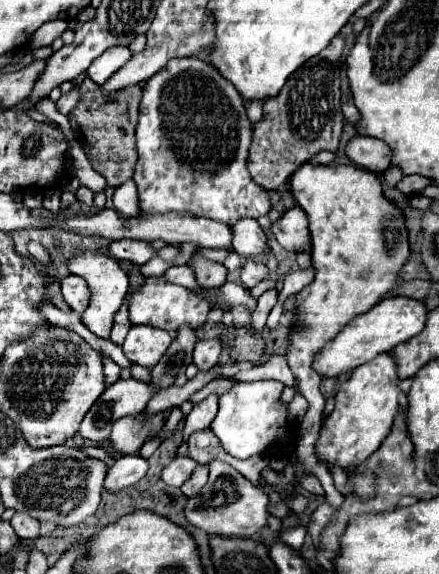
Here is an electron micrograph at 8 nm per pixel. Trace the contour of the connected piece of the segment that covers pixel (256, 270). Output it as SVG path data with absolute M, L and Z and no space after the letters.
M247 259L245 265L241 267L241 281L247 289L253 289L257 283L261 283L267 277L267 273L269 273L269 269L265 263Z

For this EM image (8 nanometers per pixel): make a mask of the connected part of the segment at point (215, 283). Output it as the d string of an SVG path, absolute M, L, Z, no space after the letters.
M193 259L191 267L195 271L199 285L203 285L203 287L221 287L227 281L227 269L221 263Z

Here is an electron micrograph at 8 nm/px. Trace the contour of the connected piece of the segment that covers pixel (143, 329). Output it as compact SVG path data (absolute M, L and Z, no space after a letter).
M133 325L123 343L123 353L131 363L139 363L151 369L167 351L171 341L173 339L163 329L149 325Z

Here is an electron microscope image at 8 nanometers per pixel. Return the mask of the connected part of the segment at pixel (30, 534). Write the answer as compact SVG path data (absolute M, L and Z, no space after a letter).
M15 513L15 517L11 519L11 525L13 525L13 529L15 529L15 533L19 535L19 539L23 539L23 541L35 541L35 539L39 539L41 537L41 525L39 525L39 521L37 519L33 519L33 517L29 517L29 515L25 515L25 513Z

